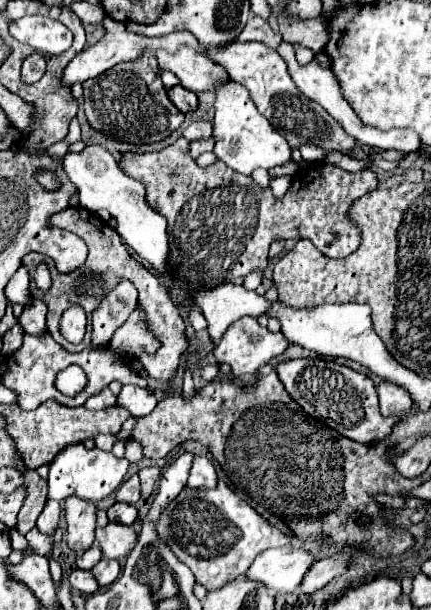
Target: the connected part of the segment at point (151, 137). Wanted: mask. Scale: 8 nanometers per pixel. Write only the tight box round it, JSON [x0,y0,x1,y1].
[82,54,184,144]

